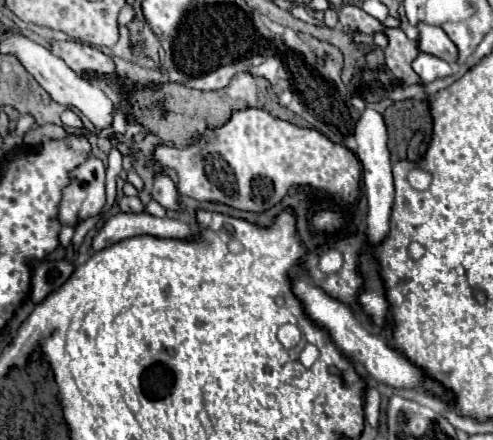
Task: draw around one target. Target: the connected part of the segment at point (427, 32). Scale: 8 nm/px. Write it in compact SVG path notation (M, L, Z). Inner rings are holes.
M418 24L420 36L418 36L418 46L422 52L432 54L436 58L442 58L448 64L458 62L458 48L456 44L448 38L448 34L440 26L430 26L430 24Z

